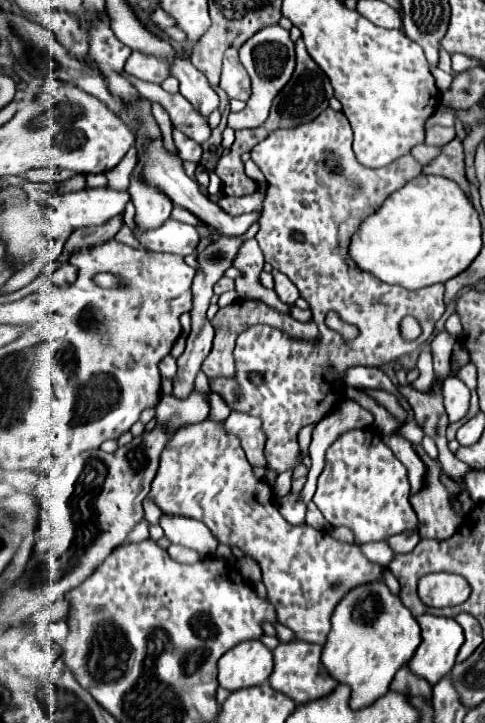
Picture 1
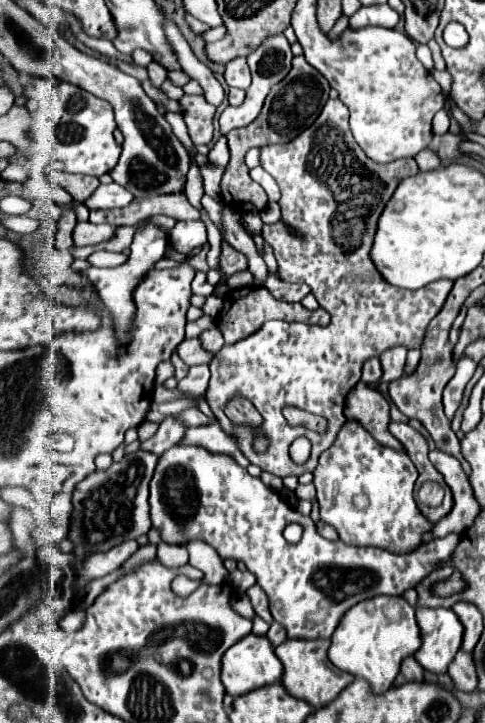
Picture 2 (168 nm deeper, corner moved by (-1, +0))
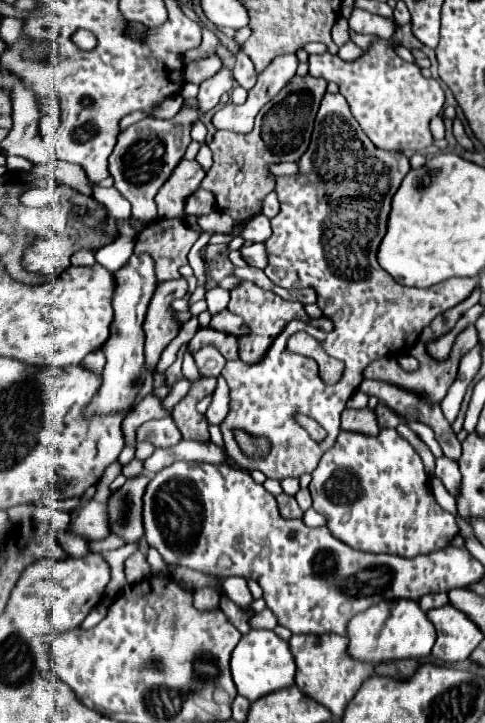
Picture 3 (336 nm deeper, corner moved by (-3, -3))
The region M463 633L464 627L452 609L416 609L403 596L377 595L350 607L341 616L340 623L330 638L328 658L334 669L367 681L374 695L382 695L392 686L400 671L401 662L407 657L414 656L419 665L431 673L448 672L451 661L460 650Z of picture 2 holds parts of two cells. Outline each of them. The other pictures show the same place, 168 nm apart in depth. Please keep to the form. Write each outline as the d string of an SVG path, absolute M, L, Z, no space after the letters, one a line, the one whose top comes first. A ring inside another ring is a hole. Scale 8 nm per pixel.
M377 595L350 607L341 616L330 638L328 658L334 669L367 681L374 695L382 695L397 678L401 662L419 650L421 639L416 608L403 596Z
M416 609L421 647L415 652L415 660L431 673L446 673L459 652L464 627L452 609Z

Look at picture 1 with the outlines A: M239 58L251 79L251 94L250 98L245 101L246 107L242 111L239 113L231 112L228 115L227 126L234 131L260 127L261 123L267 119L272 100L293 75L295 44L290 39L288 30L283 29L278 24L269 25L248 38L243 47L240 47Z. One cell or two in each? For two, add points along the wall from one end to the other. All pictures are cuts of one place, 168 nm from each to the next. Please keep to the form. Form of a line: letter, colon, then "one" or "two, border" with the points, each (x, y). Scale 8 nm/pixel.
A: one

